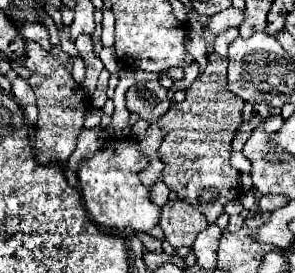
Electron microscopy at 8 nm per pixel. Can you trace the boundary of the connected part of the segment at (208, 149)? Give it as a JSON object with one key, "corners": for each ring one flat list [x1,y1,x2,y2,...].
{"corners":[[210,51,208,65,186,89,186,99,182,103,174,103,158,121,164,133,160,147,160,157,164,161,162,181,180,199,190,201,202,215,206,215,208,223,214,223,222,215,228,201,240,197,240,173,230,165,230,153,232,137,242,125,244,101,230,93,226,85,226,69,228,57,220,57]]}

